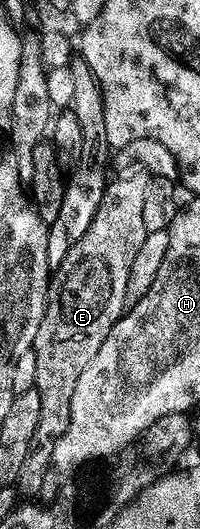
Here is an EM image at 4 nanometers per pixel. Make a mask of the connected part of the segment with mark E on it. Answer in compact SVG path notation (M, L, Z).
M141 172L130 173L134 174L128 175L127 178L118 178L115 182L114 179L107 181L104 200L100 200L100 208L96 208L96 216L92 216L92 224L88 224L88 232L84 232L84 236L80 236L80 240L76 240L72 252L68 252L68 256L64 256L64 260L53 271L50 279L50 294L46 298L44 320L40 324L40 332L36 332L36 340L34 341L34 349L32 351L36 356L34 389L40 392L40 424L36 424L36 432L30 441L30 455L24 460L22 474L16 483L17 489L21 493L23 490L26 494L36 494L36 496L42 494L42 485L46 479L46 473L50 470L52 451L56 448L56 444L59 443L60 436L64 436L64 432L68 432L68 420L72 416L72 392L76 389L76 383L79 382L84 368L88 368L88 364L92 364L92 356L96 356L96 352L100 352L100 344L104 344L104 340L108 336L110 329L117 324L118 319L122 317L124 311L127 309L126 293L128 292L128 276L132 273L132 260L136 260L136 252L140 252L140 244L144 244L144 236L146 235L146 229L144 228L144 195L151 180L151 175Z

